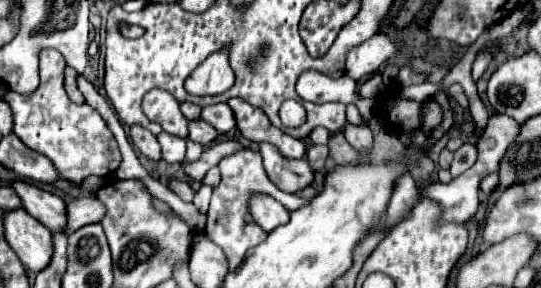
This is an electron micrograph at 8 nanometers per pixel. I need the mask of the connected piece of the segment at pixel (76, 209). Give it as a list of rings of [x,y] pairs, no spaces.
[[[75,198],[67,204],[67,232],[75,232],[85,224],[101,222],[103,206],[97,198]]]

